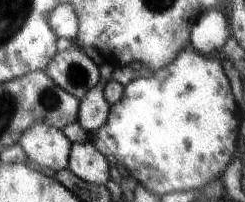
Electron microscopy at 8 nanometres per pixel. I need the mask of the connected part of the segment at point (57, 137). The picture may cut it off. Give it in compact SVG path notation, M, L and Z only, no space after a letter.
M35 123L22 133L21 144L27 159L52 171L69 169L71 142L58 127Z

